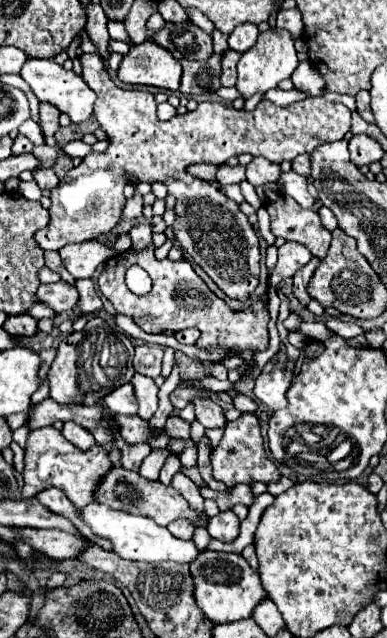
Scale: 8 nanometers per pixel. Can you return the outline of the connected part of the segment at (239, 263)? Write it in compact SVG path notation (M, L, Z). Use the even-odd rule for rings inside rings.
M83 54L79 60L83 64L83 80L97 94L95 116L109 136L109 148L103 154L91 152L85 156L51 192L51 222L35 234L37 244L43 250L59 250L65 244L95 240L111 232L125 206L125 178L137 176L149 184L161 180L167 184L169 194L177 198L173 230L183 252L187 252L229 298L247 300L259 284L257 234L237 202L225 198L205 180L187 174L187 166L199 162L219 166L227 158L243 152L269 158L277 164L293 160L299 154L311 154L323 142L341 140L349 132L351 110L339 102L313 96L287 108L279 108L263 98L251 112L219 102L199 102L195 112L177 114L169 122L161 122L153 94L117 88L97 54Z

